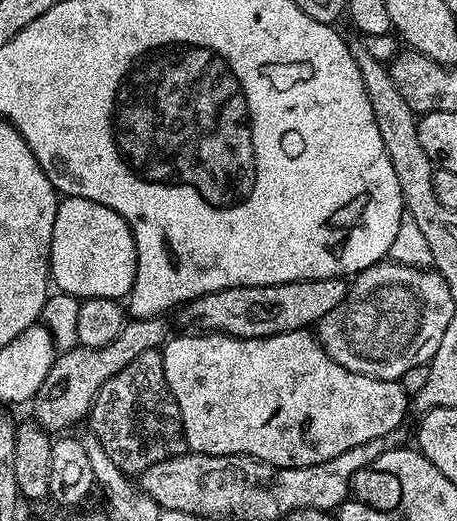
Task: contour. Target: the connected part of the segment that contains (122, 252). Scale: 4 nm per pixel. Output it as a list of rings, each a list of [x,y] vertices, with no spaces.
[[[63,197],[53,219],[49,277],[58,292],[78,299],[126,298],[135,278],[135,240],[131,229],[115,211],[101,203]]]

